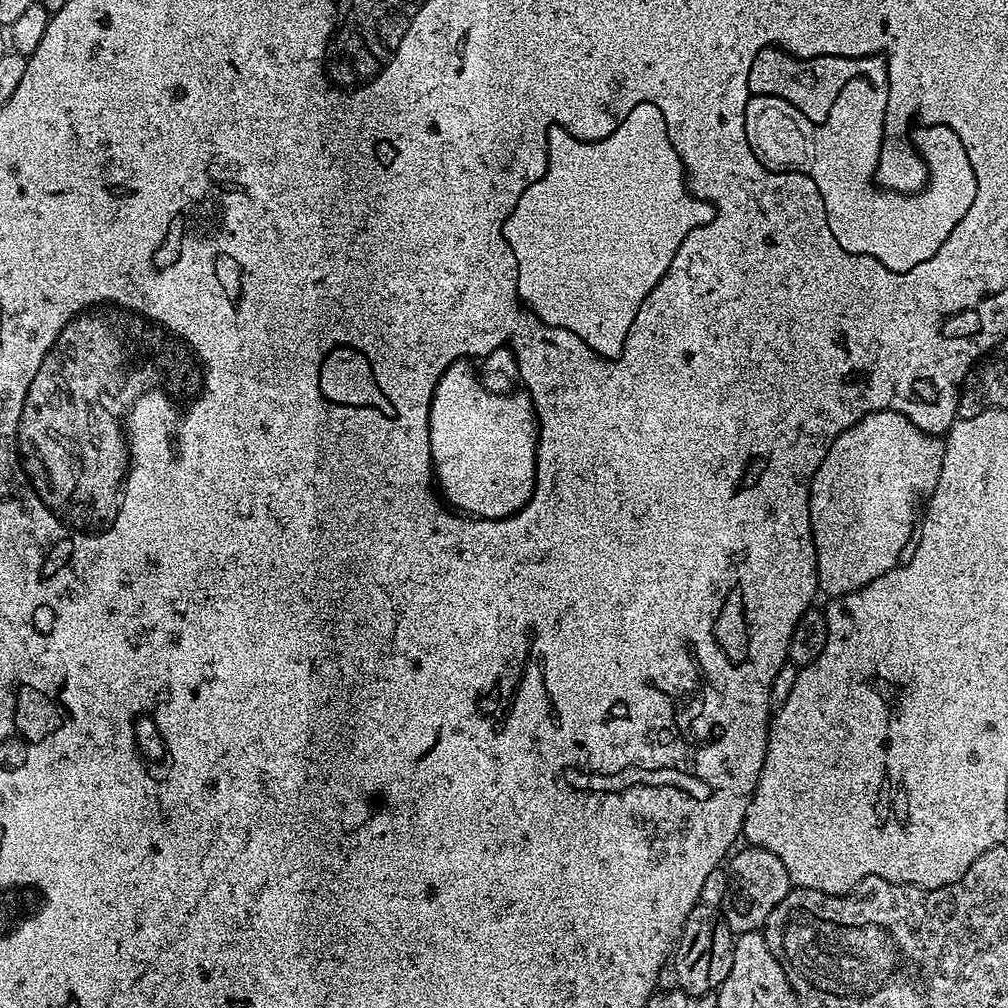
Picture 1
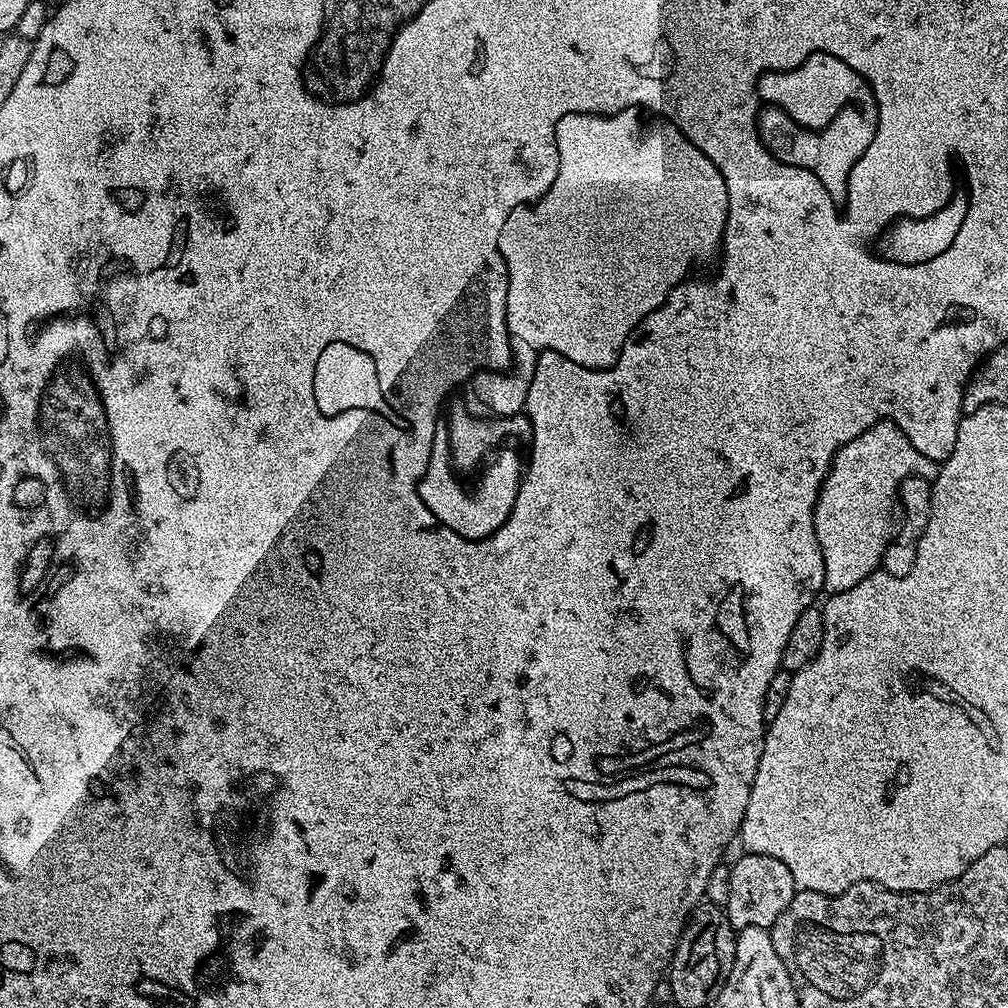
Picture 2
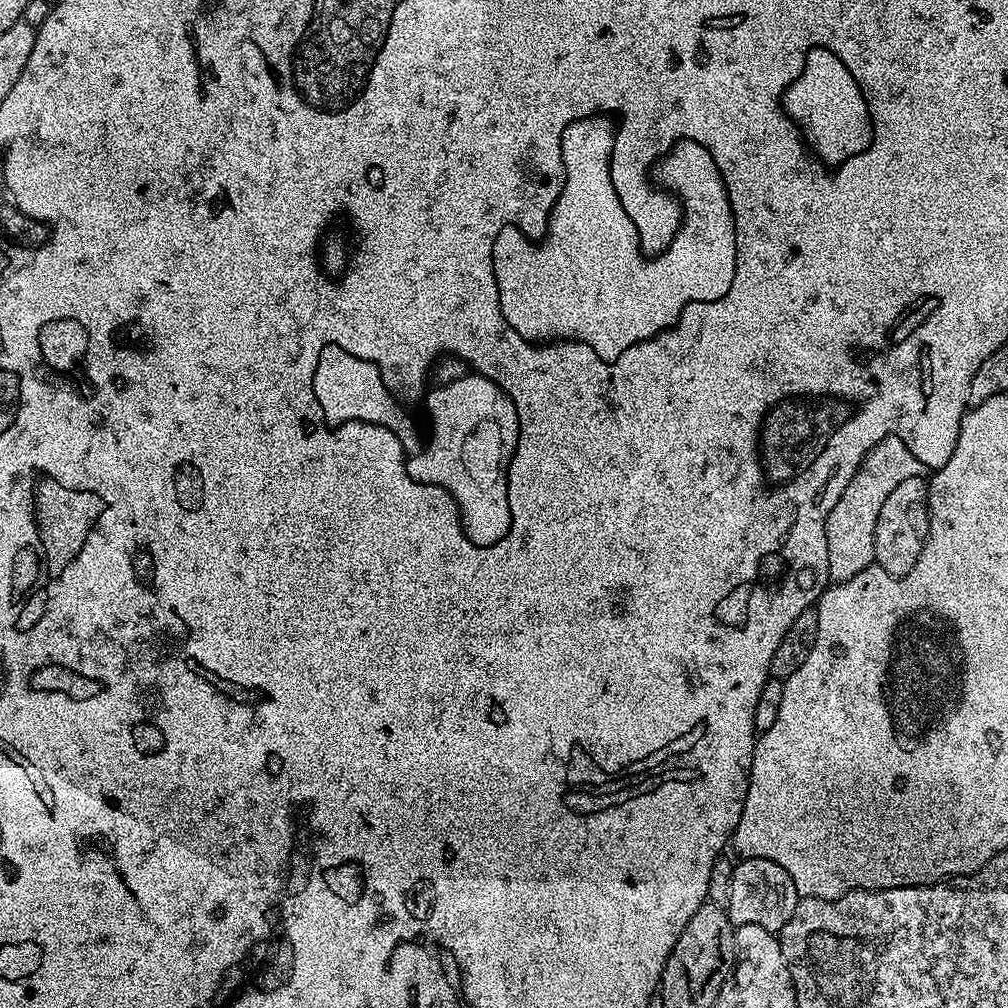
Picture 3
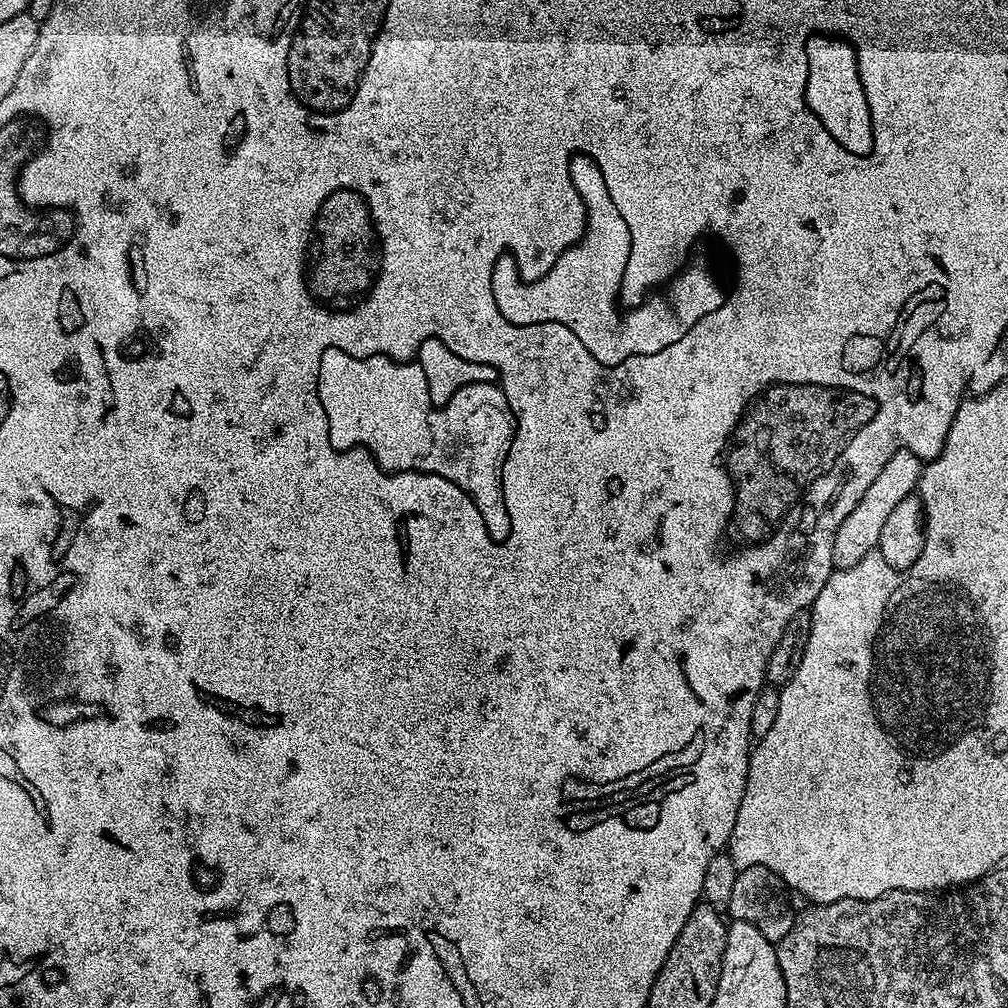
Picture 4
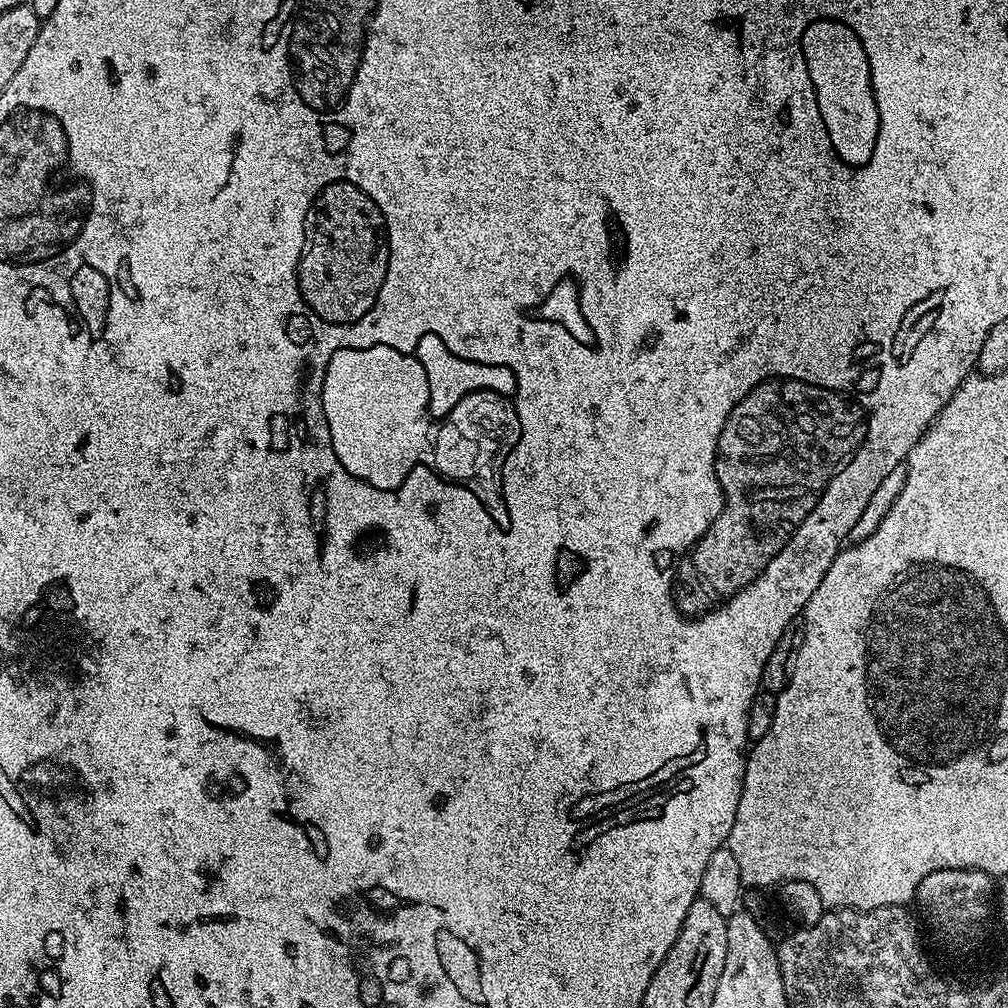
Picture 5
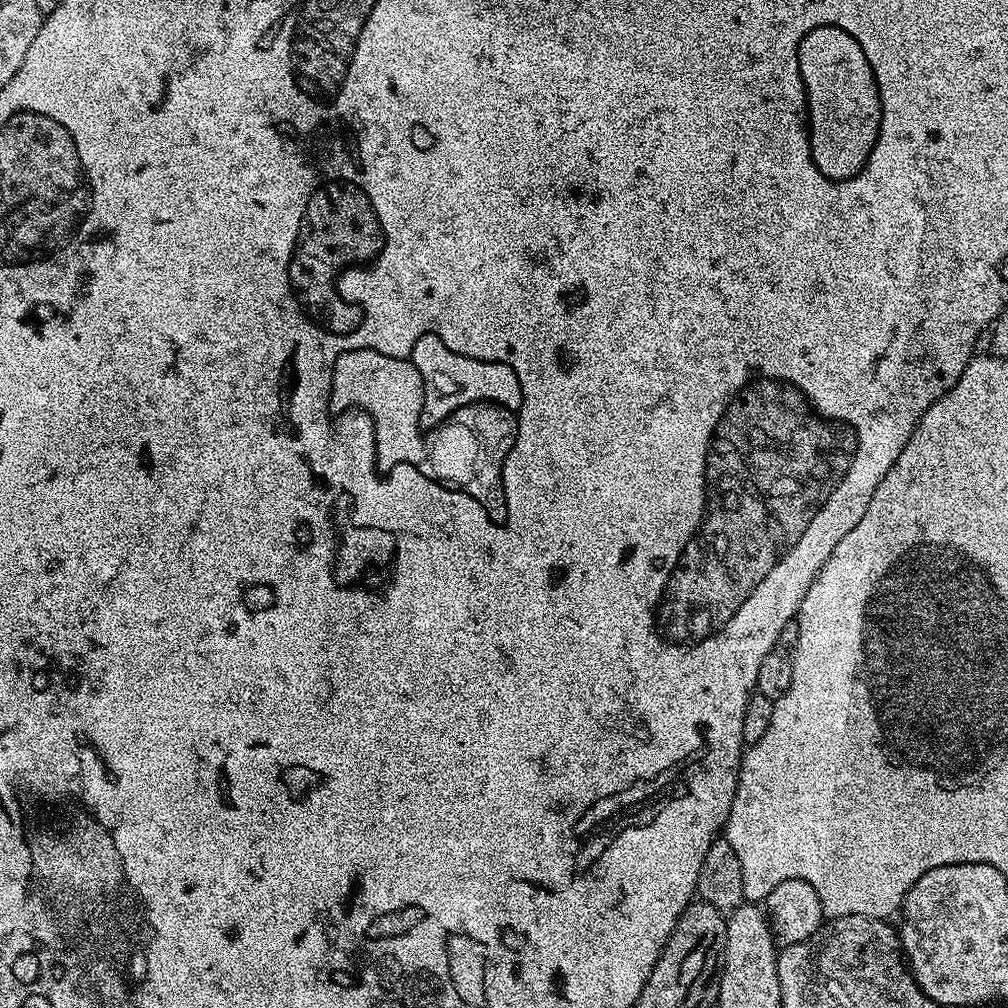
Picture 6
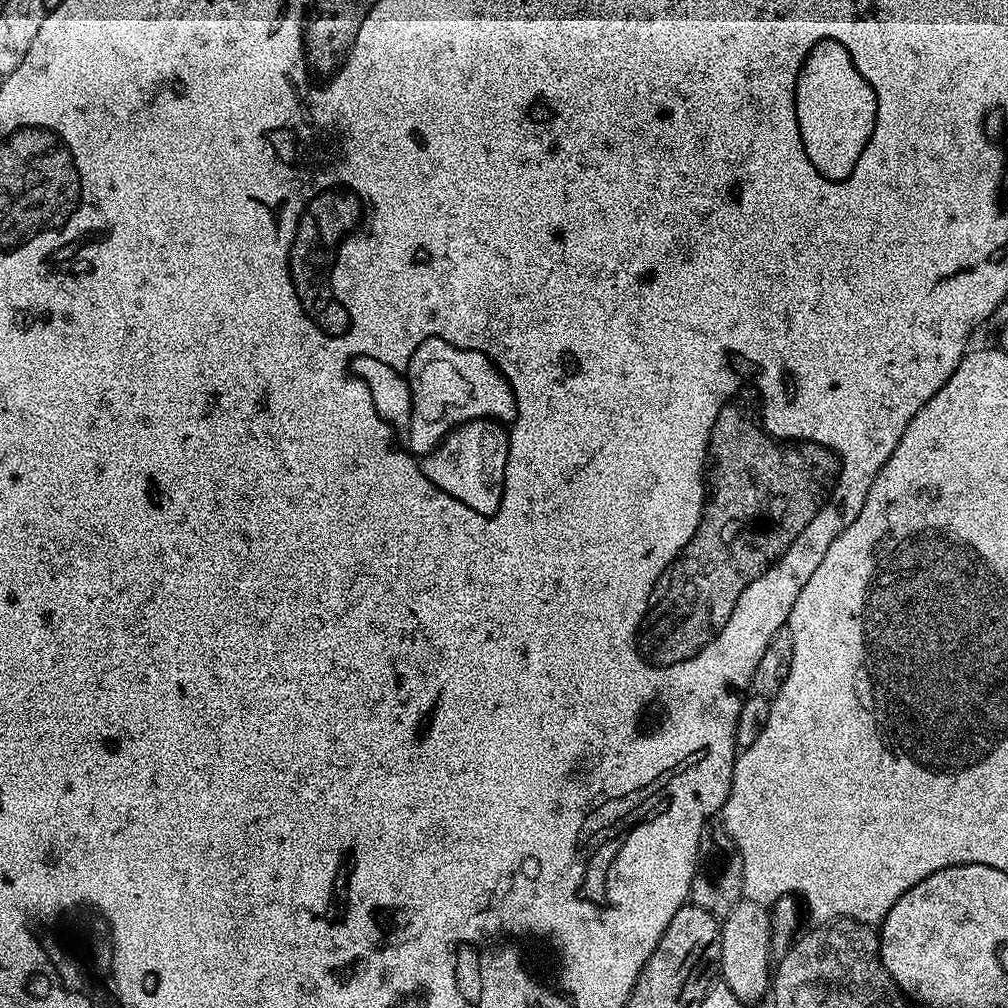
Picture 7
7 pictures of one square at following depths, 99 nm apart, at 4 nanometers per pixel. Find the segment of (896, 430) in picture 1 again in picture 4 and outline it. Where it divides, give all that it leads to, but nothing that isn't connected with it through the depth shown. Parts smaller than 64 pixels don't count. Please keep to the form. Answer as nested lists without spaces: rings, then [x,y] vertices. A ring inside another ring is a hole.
[[[906,448],[898,449],[890,458],[890,462],[886,462],[886,466],[882,466],[882,474],[878,474],[878,478],[874,478],[874,482],[870,482],[870,490],[866,490],[866,494],[862,494],[858,506],[854,506],[854,510],[850,510],[850,514],[846,514],[842,526],[838,526],[838,530],[834,534],[832,562],[836,568],[858,566],[858,562],[862,562],[862,558],[866,558],[866,554],[877,551],[879,535],[886,518],[893,513],[898,502],[917,491],[921,471],[922,461]]]

